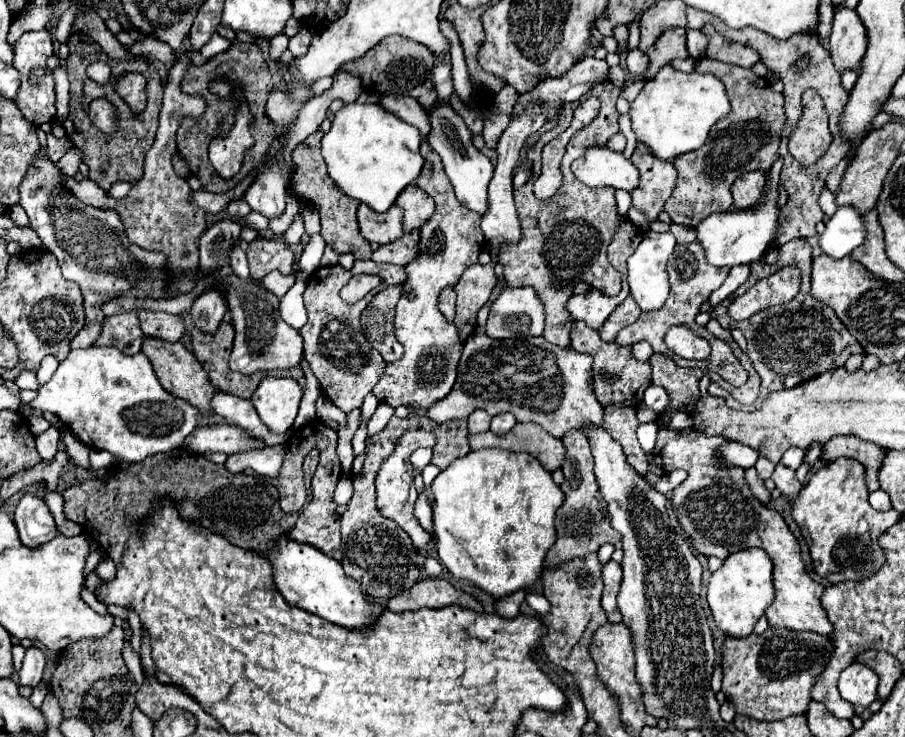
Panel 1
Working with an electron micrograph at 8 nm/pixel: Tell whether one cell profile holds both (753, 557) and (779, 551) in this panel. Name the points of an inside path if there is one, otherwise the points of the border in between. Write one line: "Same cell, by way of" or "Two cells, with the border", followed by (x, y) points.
Two cells, with the border (723, 561), (731, 556), (731, 554), (750, 547), (763, 548), (773, 559), (775, 600), (767, 608), (765, 615)

